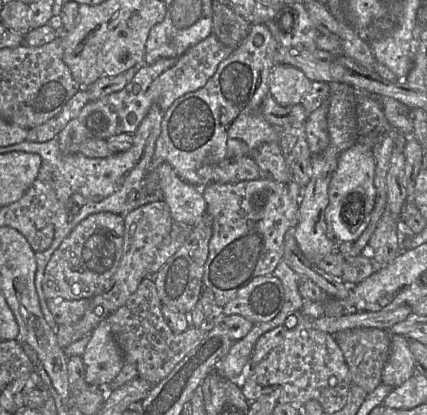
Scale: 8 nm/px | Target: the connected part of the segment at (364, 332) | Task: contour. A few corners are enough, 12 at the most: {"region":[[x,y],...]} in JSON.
{"region":[[373,327],[333,335],[352,384],[382,384],[391,335]]}

